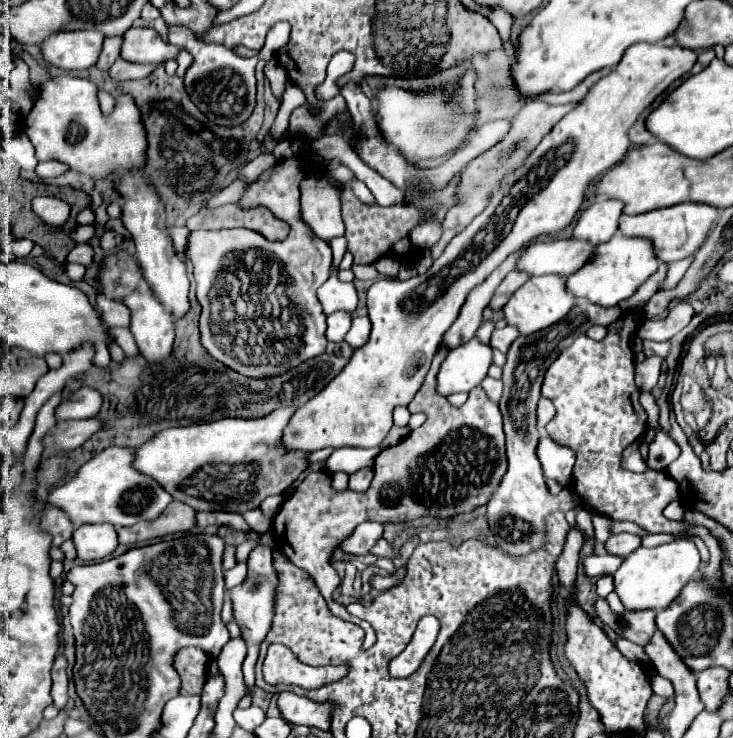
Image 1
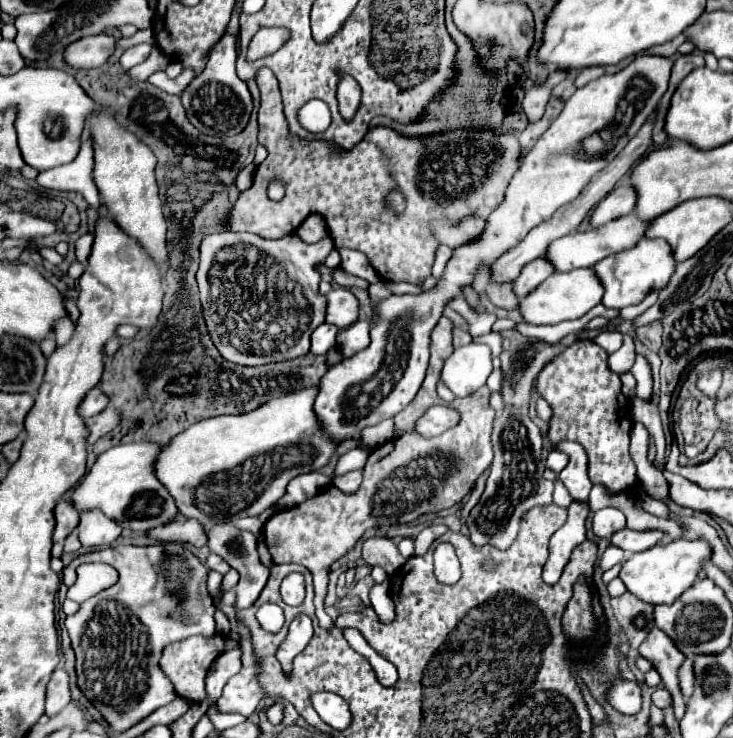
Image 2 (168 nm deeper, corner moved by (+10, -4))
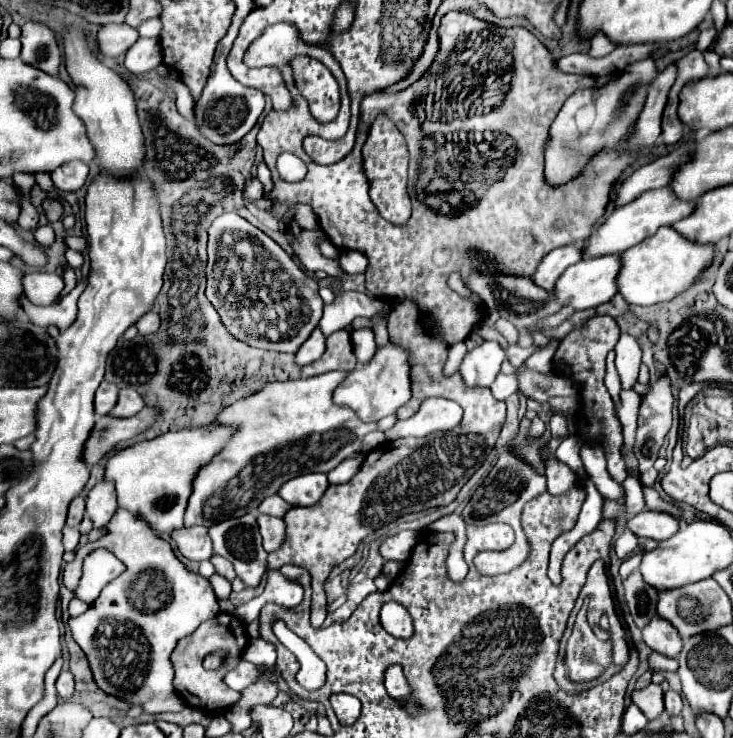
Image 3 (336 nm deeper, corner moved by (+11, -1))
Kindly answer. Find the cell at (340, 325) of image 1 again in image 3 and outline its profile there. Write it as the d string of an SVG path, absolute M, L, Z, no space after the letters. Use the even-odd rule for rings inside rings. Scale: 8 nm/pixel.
M315 328L315 330L311 332L311 338L305 340L305 342L299 346L299 350L295 352L295 362L297 362L299 366L311 364L311 362L315 362L317 358L321 358L323 352L325 352L325 336L321 334L319 328Z

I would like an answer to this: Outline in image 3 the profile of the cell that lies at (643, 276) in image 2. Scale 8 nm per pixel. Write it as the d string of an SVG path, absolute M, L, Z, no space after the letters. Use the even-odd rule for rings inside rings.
M663 226L655 236L623 252L621 258L623 268L617 278L619 294L629 304L653 306L659 302L669 302L693 288L697 284L697 278L701 276L701 270L705 270L705 266L709 266L709 262L713 262L715 258L715 244L699 244L687 240L671 226Z

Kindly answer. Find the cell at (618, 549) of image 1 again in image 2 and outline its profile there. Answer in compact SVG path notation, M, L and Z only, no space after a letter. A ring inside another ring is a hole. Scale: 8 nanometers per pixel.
M620 529L610 537L610 545L622 549L624 553L636 553L636 551L646 551L650 547L654 547L660 539L664 537L664 533L660 531L650 531L650 535L646 535L644 531L632 531L632 529Z

